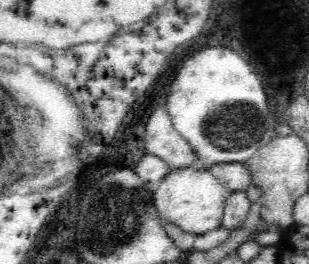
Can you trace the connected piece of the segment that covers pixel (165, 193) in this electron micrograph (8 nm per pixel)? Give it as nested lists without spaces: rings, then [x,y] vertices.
[[[191,166],[187,169],[171,170],[161,181],[154,195],[154,205],[161,220],[177,225],[185,233],[193,233],[196,237],[203,233],[213,231],[222,227],[224,217],[224,206],[226,203],[227,190],[222,183],[209,171],[205,169],[194,170]]]

